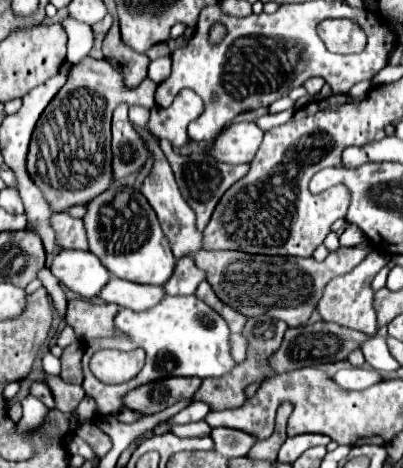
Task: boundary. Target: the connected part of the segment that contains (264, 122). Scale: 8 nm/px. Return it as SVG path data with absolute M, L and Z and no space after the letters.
M286 110L286 112L280 112L280 114L266 114L266 116L258 118L256 124L258 124L262 130L270 130L270 128L274 128L274 126L278 126L278 124L288 122L288 120L292 118L292 114L294 114L294 110Z

